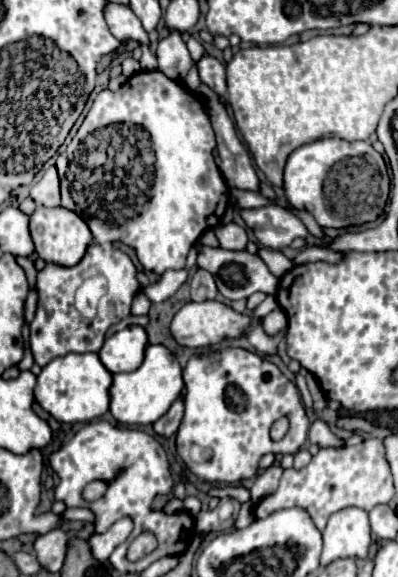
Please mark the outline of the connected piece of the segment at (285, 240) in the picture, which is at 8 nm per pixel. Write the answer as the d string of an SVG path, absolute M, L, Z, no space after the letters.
M266 206L260 210L242 210L242 218L254 230L256 240L266 248L290 246L294 238L306 238L306 226L280 206Z

